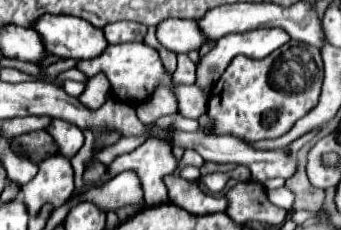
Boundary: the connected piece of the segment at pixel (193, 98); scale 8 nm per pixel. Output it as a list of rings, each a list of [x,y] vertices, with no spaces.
[[[194,84],[192,86],[176,86],[174,92],[178,96],[178,112],[182,116],[198,120],[206,112],[208,100],[198,86],[194,86]]]

